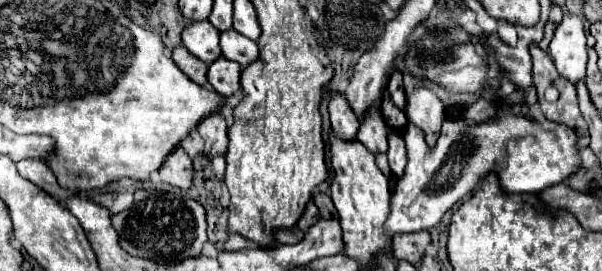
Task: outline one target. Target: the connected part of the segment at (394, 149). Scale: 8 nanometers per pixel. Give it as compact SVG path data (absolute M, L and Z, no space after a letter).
M395 130L389 136L389 152L387 152L387 156L389 156L389 166L391 166L393 174L403 176L403 170L407 166L407 150L405 150L405 142L403 142L401 134L395 132Z

